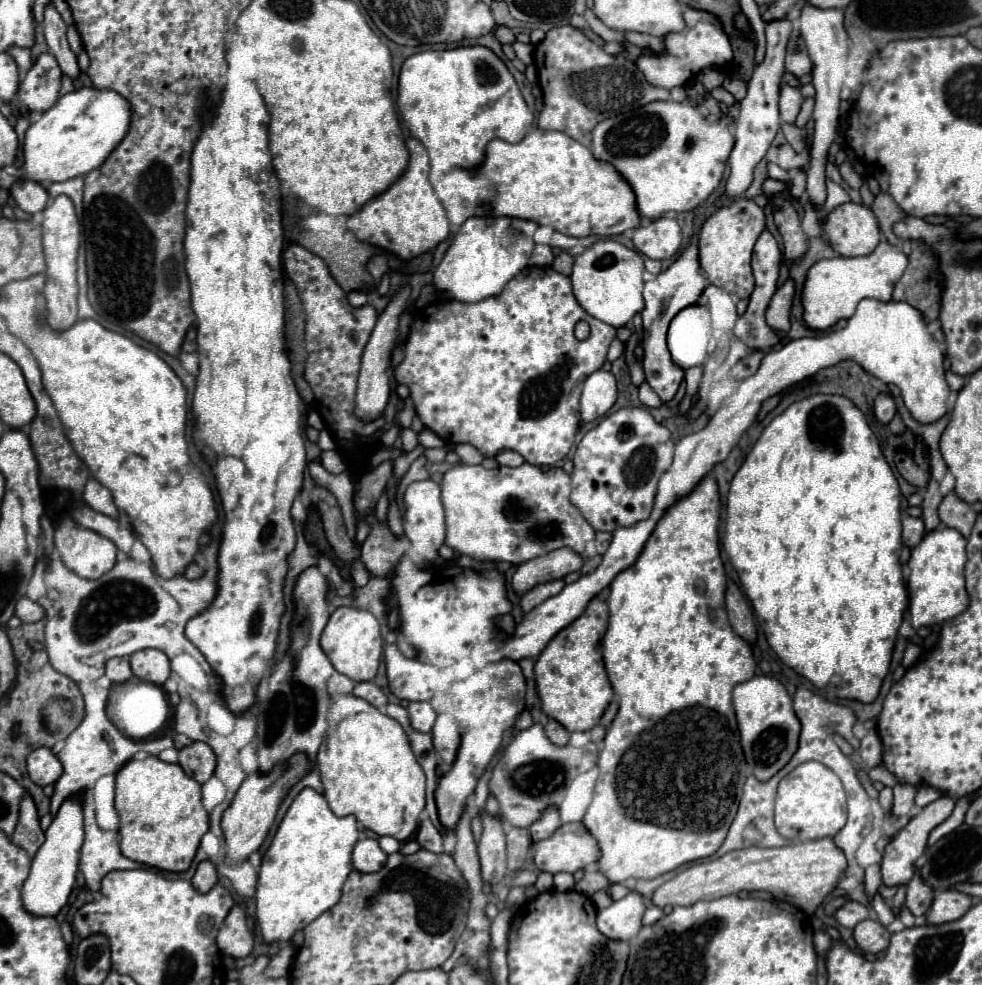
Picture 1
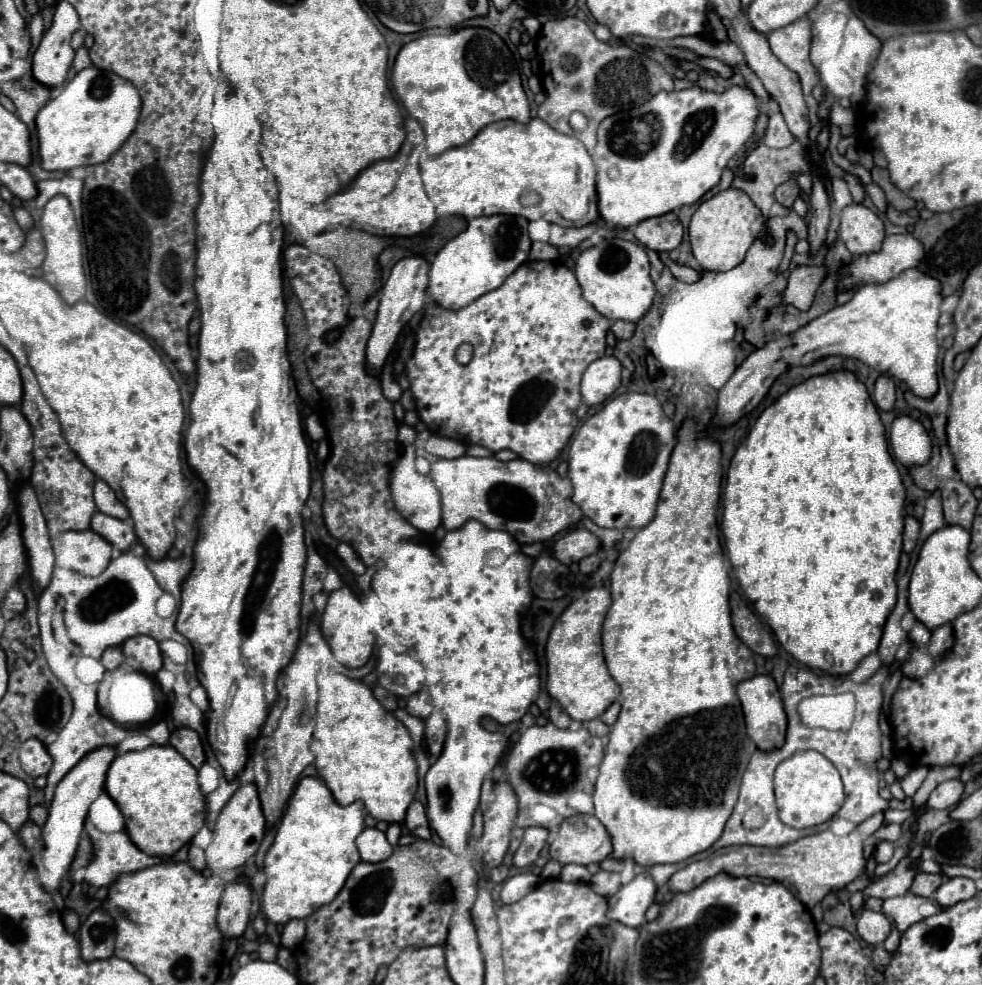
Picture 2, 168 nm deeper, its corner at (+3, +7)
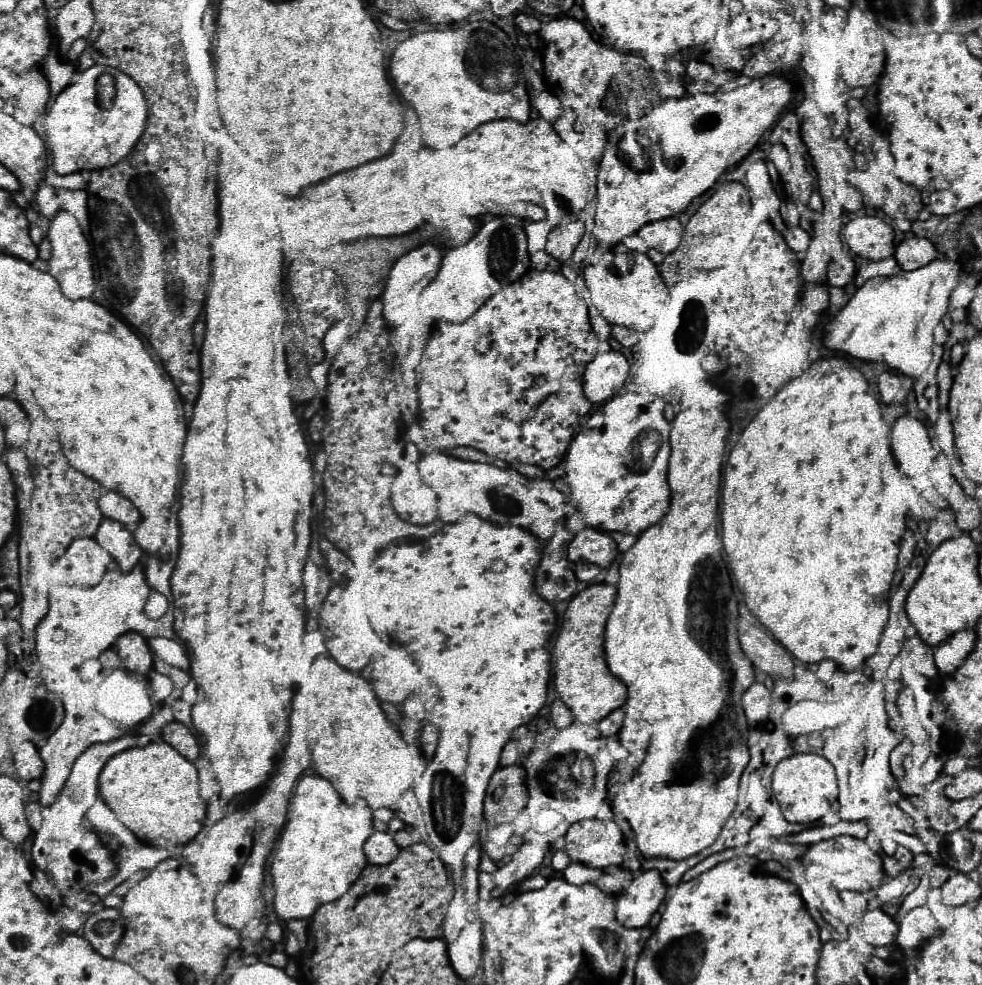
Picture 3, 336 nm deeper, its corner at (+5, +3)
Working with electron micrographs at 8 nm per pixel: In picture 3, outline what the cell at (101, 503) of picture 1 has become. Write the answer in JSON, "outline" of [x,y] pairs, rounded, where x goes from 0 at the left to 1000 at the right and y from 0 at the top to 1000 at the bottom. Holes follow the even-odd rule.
{"outline":[[[106,498],[102,507],[102,519],[106,525],[122,529],[124,533],[132,533],[143,529],[143,519],[128,507],[126,503],[120,503],[118,498]]]}

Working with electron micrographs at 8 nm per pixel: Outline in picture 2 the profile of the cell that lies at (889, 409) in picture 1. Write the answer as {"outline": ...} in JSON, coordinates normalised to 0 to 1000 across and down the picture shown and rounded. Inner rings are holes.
{"outline":[[[902,381],[894,383],[892,393],[890,393],[890,409],[896,417],[906,417],[910,413],[912,407],[912,395],[910,395],[910,387]]]}

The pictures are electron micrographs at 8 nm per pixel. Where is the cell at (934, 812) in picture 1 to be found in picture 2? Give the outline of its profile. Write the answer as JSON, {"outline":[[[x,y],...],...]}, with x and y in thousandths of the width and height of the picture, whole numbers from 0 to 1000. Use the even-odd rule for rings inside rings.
{"outline":[[[976,791],[961,793],[949,803],[947,819],[949,821],[965,821],[965,819],[969,819],[969,817],[974,817],[978,813],[980,803],[982,803],[982,797]]]}

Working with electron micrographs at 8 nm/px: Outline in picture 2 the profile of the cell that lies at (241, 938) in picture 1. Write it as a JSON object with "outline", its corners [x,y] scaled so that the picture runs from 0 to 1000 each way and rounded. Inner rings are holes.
{"outline":[[[232,896],[222,921],[222,943],[230,953],[246,951],[255,935],[255,903],[248,896]]]}

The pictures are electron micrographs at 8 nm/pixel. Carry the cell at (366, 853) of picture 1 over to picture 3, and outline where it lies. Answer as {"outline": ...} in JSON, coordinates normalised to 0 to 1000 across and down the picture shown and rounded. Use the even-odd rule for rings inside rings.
{"outline":[[[381,844],[375,854],[371,856],[371,868],[373,874],[379,878],[393,878],[399,876],[405,870],[405,858],[401,856],[401,848],[399,846],[389,846],[389,844]]]}

